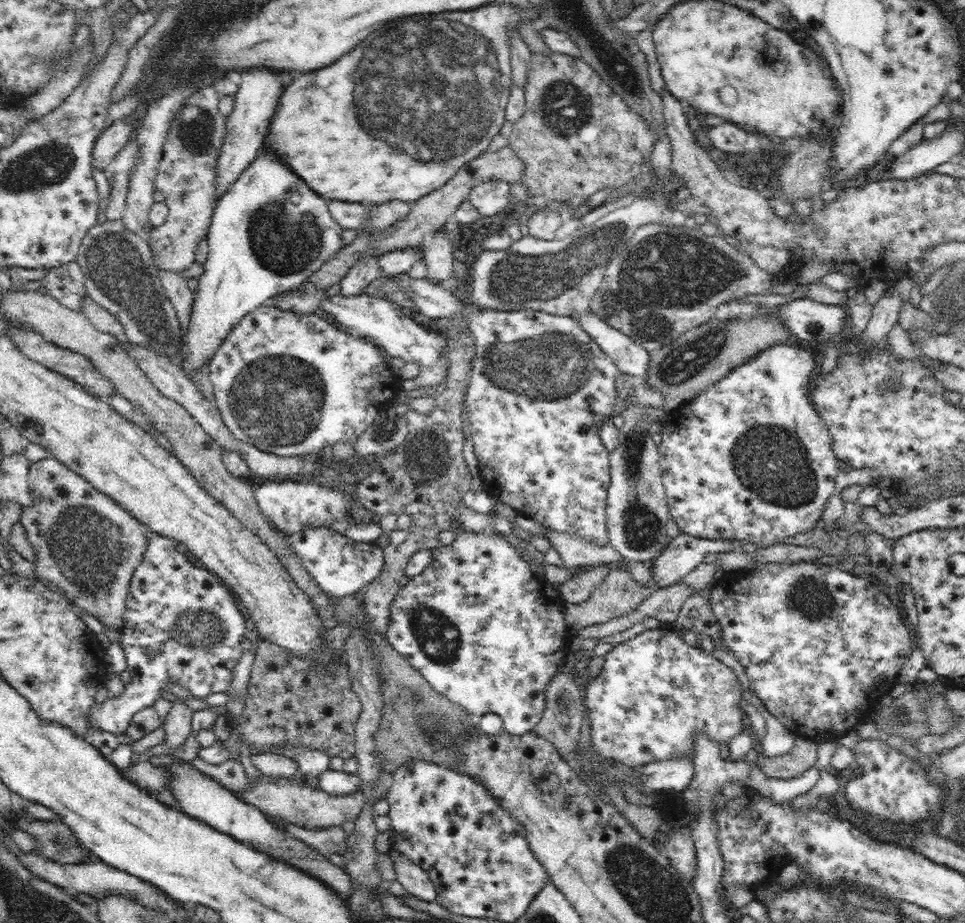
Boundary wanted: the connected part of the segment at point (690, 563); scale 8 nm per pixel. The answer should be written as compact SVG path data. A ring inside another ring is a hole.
M680 532L674 540L670 540L670 546L664 550L664 554L654 560L654 584L658 588L672 586L676 582L682 582L702 560L706 554L726 554L726 552L738 552L738 542L712 542L702 540L696 536L690 536L686 532Z

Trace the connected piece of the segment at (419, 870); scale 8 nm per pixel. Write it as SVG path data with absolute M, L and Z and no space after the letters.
M392 846L388 854L390 854L392 862L394 862L398 882L406 888L406 892L410 896L418 896L418 898L422 898L426 902L436 902L438 900L436 886L434 886L430 874L422 866L418 866L412 858L408 858L400 850L396 850L396 846Z

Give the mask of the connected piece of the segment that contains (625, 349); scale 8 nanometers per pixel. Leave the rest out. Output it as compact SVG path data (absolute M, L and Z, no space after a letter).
M588 314L578 320L584 330L596 340L596 344L602 348L602 352L612 358L612 362L620 368L620 372L648 378L650 370L650 352L646 352L640 344L634 344L626 334L620 330L610 328L606 322L602 322L596 314Z

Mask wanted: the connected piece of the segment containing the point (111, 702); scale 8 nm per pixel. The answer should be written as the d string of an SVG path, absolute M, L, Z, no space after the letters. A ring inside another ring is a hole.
M146 536L146 548L128 584L118 628L132 682L118 698L106 696L102 704L88 710L88 728L122 736L136 712L154 706L168 692L166 684L180 684L180 688L202 700L228 692L234 668L244 654L240 642L246 634L246 620L220 580L218 574L212 574L206 566L198 568L184 552L178 552L174 538Z

